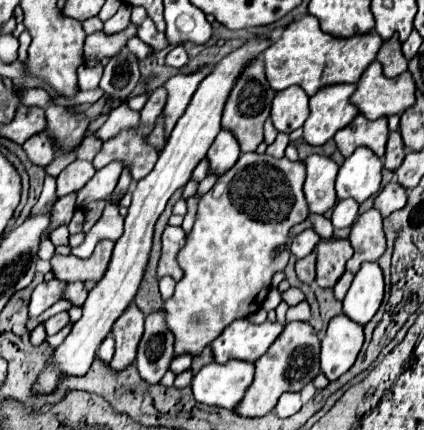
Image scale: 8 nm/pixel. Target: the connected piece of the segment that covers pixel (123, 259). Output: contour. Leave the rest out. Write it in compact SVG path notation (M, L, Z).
M258 34L254 40L246 42L244 46L240 46L238 50L234 50L226 58L222 58L214 66L214 70L200 82L184 116L180 116L166 146L162 148L158 160L156 160L156 166L144 180L136 182L136 190L132 190L132 204L130 204L128 216L124 220L124 234L116 240L110 266L108 266L104 278L88 294L88 298L84 302L82 318L72 326L72 332L68 334L68 338L56 348L54 358L50 360L48 368L44 368L44 372L40 374L34 390L52 392L56 382L60 380L62 372L64 374L86 374L90 370L90 364L96 356L100 342L108 336L108 332L112 330L112 324L118 320L118 316L124 312L124 308L134 300L134 294L142 282L142 276L144 276L144 270L146 270L146 264L150 258L152 234L154 234L154 224L156 224L158 216L162 214L168 198L190 180L192 170L206 156L210 144L214 142L216 134L220 132L222 108L224 108L224 102L226 102L236 78L240 76L244 66L250 60L254 60L256 56L260 56L268 46L270 46L268 34Z

